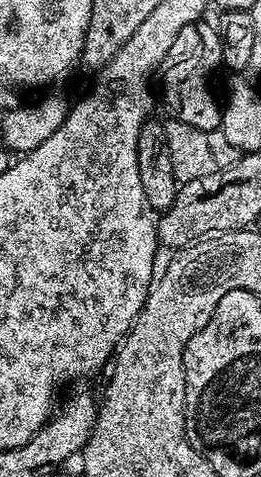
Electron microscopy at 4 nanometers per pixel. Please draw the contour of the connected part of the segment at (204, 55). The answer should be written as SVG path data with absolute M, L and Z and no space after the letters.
M197 22L186 26L174 38L174 46L170 46L170 54L166 54L164 67L158 73L158 92L164 95L164 104L168 107L168 116L178 122L186 122L186 126L194 126L194 130L217 131L220 127L222 104L212 93L208 83L212 75L224 63L222 58L222 42L220 33L205 22Z

